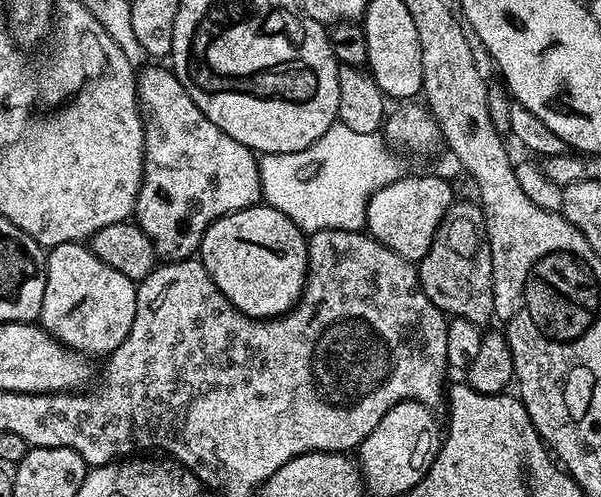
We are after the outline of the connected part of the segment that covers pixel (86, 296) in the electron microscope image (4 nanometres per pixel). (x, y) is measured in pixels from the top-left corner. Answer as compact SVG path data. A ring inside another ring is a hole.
M82 242L61 244L49 249L46 257L41 327L59 345L91 357L105 357L128 338L132 318L136 318L137 293L135 281L124 278L120 270L112 270L108 262L100 262L93 248Z

